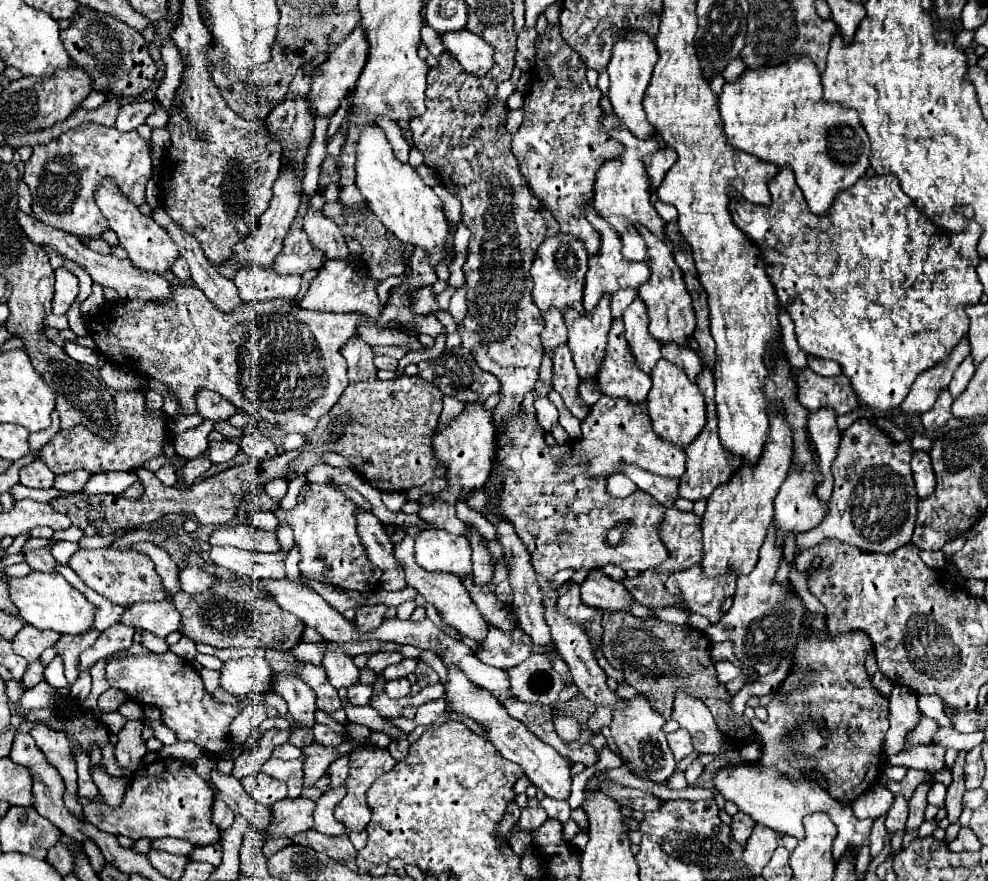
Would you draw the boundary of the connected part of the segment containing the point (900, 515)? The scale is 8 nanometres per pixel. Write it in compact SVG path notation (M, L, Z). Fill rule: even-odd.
M865 418L843 432L837 458L831 464L835 488L827 514L813 530L797 536L799 550L813 548L825 538L837 538L865 552L891 554L911 542L919 496L909 466L913 428L909 426L905 434L907 438L903 442L893 442Z

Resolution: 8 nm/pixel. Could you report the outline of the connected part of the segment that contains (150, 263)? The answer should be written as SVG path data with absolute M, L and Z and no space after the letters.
M111 178L101 180L97 192L95 192L95 204L99 206L99 210L103 212L103 216L109 222L109 228L117 234L119 238L119 246L127 250L129 260L147 272L155 272L155 274L163 274L165 270L171 268L173 258L179 254L177 252L177 244L171 240L171 236L167 234L167 230L163 226L159 226L151 216L145 216L139 212L139 208L121 194L119 186L113 184Z

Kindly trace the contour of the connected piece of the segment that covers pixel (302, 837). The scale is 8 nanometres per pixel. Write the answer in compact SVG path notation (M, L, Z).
M309 830L309 832L303 832L303 834L297 834L297 844L313 848L317 852L323 852L331 860L343 862L343 864L349 864L357 856L357 850L349 842L347 834L343 834L343 836L321 836L319 832Z

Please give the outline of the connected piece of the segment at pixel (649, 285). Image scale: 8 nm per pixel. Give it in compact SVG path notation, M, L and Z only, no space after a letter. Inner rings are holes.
M637 226L637 232L643 236L643 240L647 244L649 268L651 268L649 280L645 284L641 284L641 288L639 288L639 298L643 300L643 304L647 308L647 316L649 316L649 332L661 344L675 342L675 344L689 346L689 338L693 334L697 318L693 316L693 308L691 308L691 300L685 292L683 276L681 276L677 264L673 264L673 256L669 252L669 246L659 236L649 232L645 226Z

